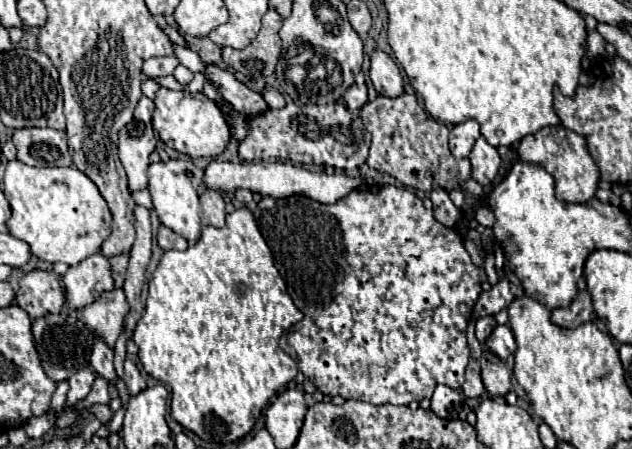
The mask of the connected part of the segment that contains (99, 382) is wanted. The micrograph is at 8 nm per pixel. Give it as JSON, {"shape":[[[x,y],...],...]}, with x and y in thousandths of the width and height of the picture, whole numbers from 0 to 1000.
{"shape":[[[153,840],[150,844],[150,853],[147,853],[147,862],[144,862],[144,875],[127,893],[120,898],[120,911],[141,911],[144,902],[150,902],[150,898],[163,898],[163,902],[172,902],[176,893],[176,884],[171,871],[172,853],[166,849],[166,844],[160,844],[160,840]]]}

